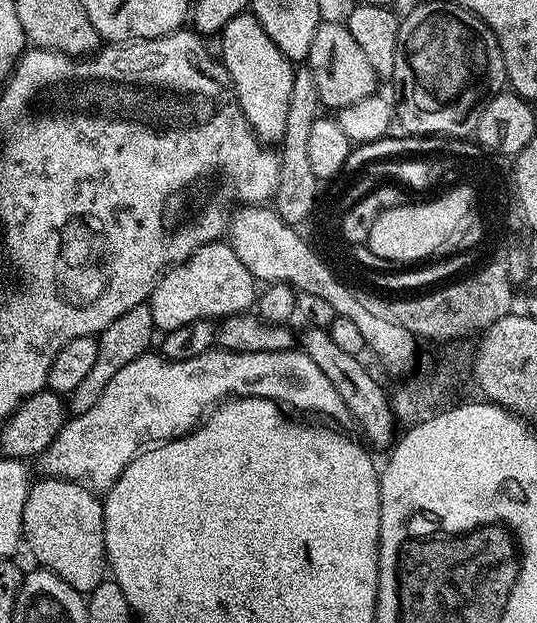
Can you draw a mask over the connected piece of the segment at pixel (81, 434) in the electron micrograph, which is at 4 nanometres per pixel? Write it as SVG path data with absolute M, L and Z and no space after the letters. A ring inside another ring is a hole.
M296 347L266 352L210 350L190 360L167 360L160 354L146 354L135 358L135 362L127 362L107 382L103 398L87 414L66 419L55 442L39 457L45 471L42 473L49 478L76 480L104 494L117 483L123 470L138 459L140 452L156 449L166 440L182 435L214 406L239 396L267 398L307 412L325 403L325 412L333 419L349 416L347 402L343 402L334 384Z

